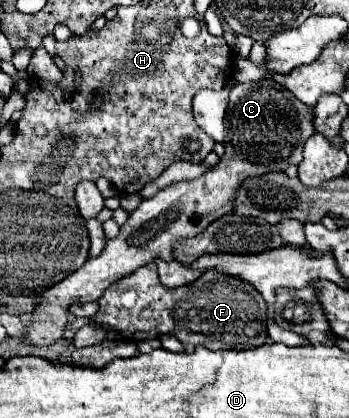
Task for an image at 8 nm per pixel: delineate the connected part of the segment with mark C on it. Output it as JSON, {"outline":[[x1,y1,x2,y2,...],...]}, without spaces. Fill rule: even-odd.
{"outline":[[264,78,258,82,244,82,244,84,236,84,230,90,230,104,226,110,226,130,230,130,230,142,224,142,224,156,220,158,220,162,216,166,212,166,206,174,202,174,200,178,194,180,182,180,182,182,174,182,170,186,166,186,164,190,160,190,158,194,154,194,152,198,146,198,126,220,126,224,120,228,120,234,112,240,106,240,106,248,98,258,88,260,82,268,78,268,76,272,72,272,68,278,64,278,62,282,58,282,56,286,48,288,42,294,40,304,34,310,34,324,32,328,28,328,26,332,26,342,36,344,36,346,44,346,44,344,52,344,58,338,62,338,64,328,66,328,66,312,68,306,76,300,80,302,90,302,90,300,98,300,102,296,102,292,116,280,120,280,122,276,132,274,138,266,152,262,156,258,162,260,174,260,174,244,186,240,186,238,194,238,198,236,210,222,218,220,224,214,230,214,234,210,234,194,238,194,238,186,256,174,264,172,264,166,270,166,270,172,284,172,290,164,300,164,302,162,302,146,304,142,316,132,314,130,314,122,312,122,314,114,308,112,308,106,302,104,296,96,290,94,290,90,286,90,284,86,278,86,272,78]]}

